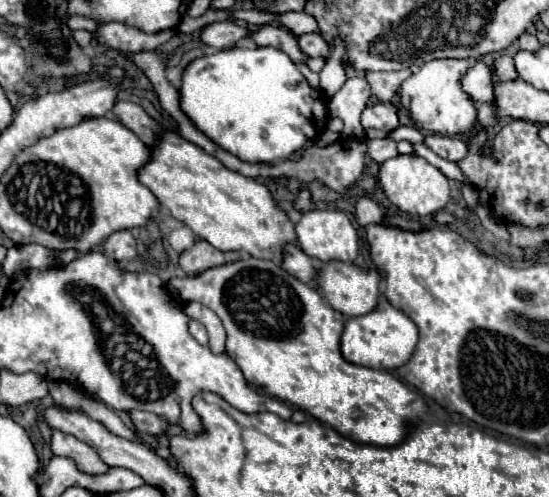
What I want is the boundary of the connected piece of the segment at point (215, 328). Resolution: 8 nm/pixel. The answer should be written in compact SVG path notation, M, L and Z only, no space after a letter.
M193 301L185 303L183 311L189 319L195 319L205 325L205 329L209 333L209 349L217 355L225 353L225 329L223 329L221 319L217 315L209 307L205 307L201 303L193 303Z

